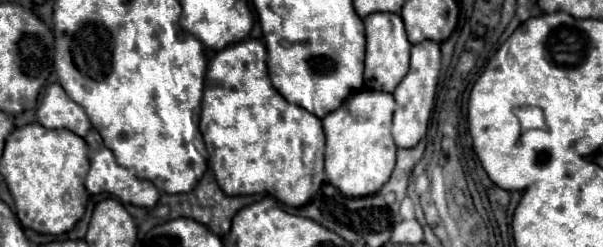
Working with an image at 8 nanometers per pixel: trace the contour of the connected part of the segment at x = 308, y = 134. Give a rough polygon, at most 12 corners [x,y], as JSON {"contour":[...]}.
{"contour":[[265,45],[205,77],[199,129],[227,195],[303,207],[323,127],[273,87]]}

